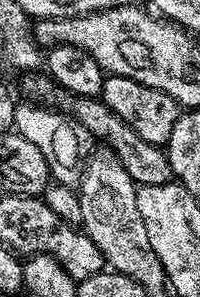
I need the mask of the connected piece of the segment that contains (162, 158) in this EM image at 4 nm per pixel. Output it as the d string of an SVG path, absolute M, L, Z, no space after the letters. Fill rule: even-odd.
M27 75L23 81L23 89L28 93L32 102L54 107L78 121L82 127L84 134L96 137L96 142L109 146L115 153L116 159L125 167L125 171L129 171L129 175L135 180L136 186L140 185L169 185L172 184L173 174L171 164L167 158L166 148L162 145L154 145L153 143L145 143L145 139L141 139L141 135L137 135L137 131L133 131L133 127L129 127L129 123L125 123L125 119L121 119L112 109L107 106L98 96L83 97L76 96L68 90L62 88L47 75L35 77L39 75Z

